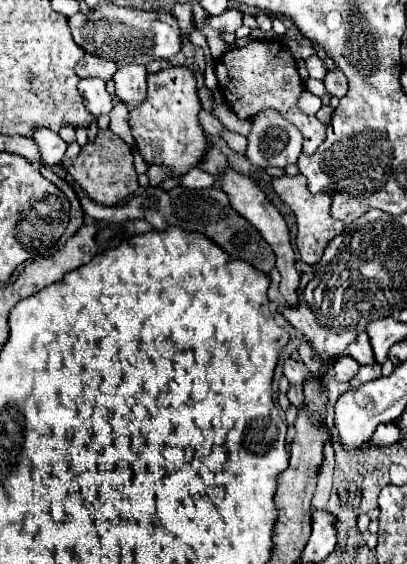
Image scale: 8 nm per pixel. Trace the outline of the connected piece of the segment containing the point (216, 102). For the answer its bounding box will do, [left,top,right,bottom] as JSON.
[213,89,249,137]

